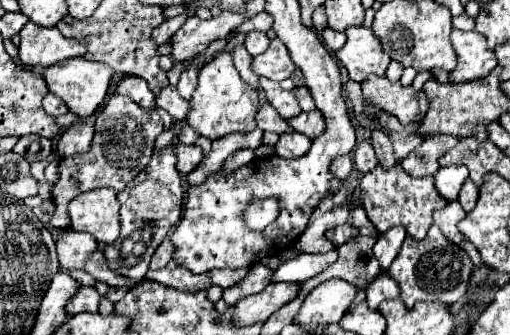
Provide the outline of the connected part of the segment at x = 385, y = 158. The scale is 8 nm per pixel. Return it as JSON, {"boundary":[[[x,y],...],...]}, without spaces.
{"boundary":[[[373,130],[371,134],[371,144],[375,148],[375,154],[377,154],[377,160],[379,160],[379,166],[383,170],[389,170],[397,164],[397,158],[393,154],[393,146],[391,146],[391,140],[387,138],[387,134],[383,134],[383,130]]]}

